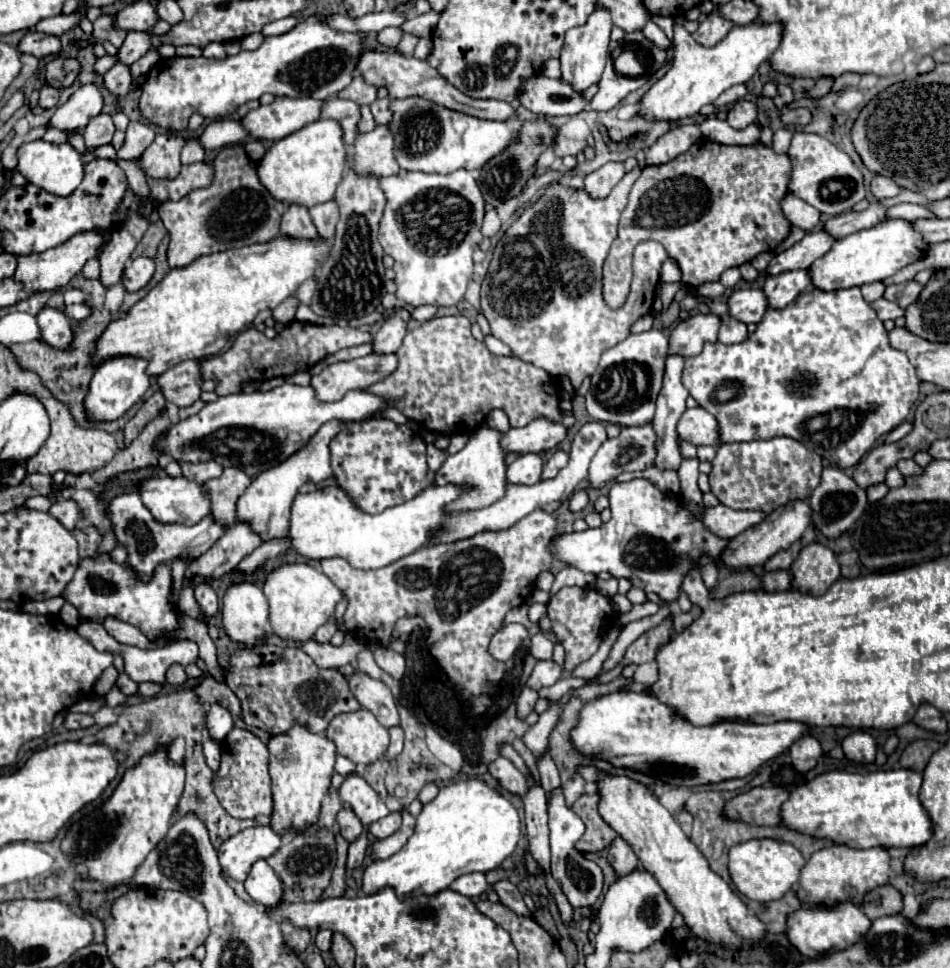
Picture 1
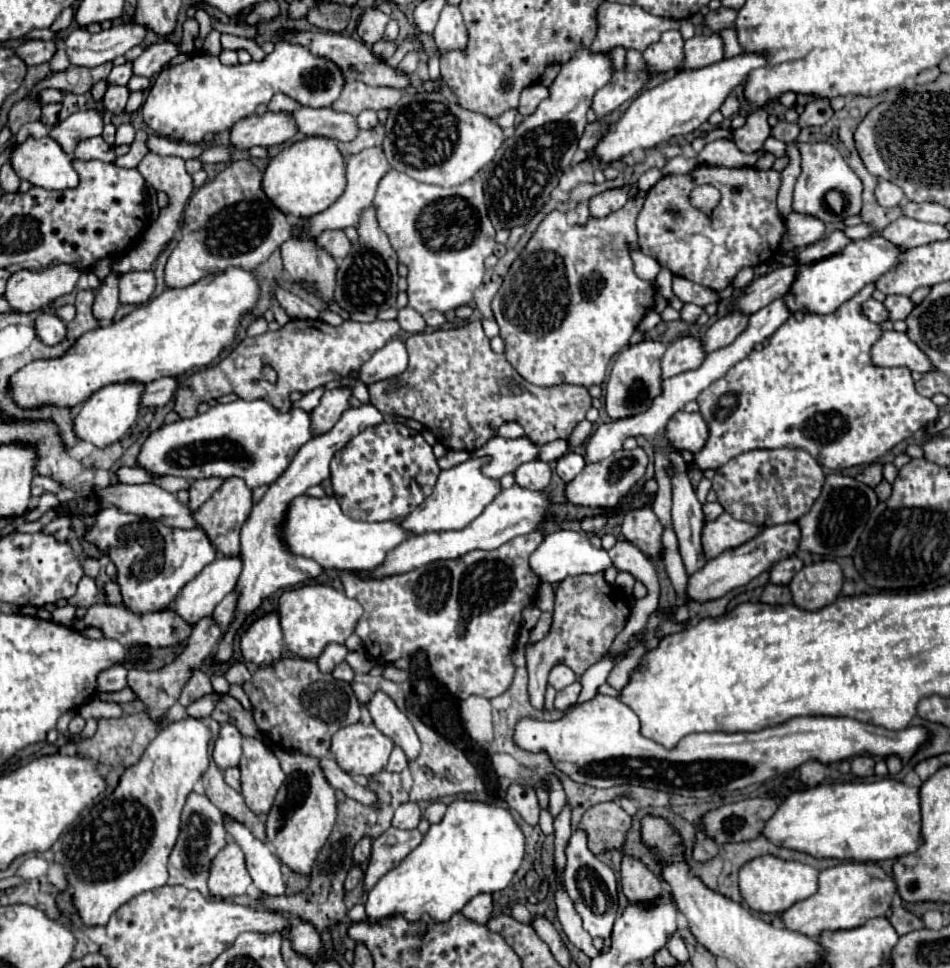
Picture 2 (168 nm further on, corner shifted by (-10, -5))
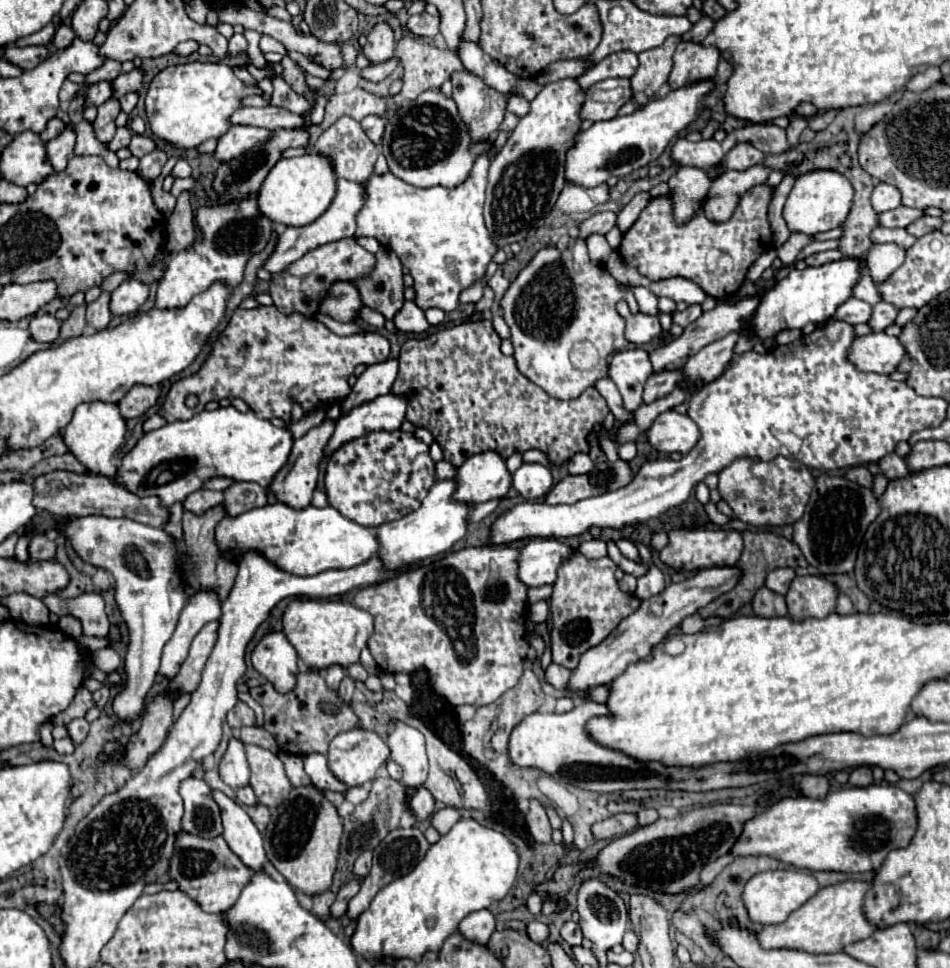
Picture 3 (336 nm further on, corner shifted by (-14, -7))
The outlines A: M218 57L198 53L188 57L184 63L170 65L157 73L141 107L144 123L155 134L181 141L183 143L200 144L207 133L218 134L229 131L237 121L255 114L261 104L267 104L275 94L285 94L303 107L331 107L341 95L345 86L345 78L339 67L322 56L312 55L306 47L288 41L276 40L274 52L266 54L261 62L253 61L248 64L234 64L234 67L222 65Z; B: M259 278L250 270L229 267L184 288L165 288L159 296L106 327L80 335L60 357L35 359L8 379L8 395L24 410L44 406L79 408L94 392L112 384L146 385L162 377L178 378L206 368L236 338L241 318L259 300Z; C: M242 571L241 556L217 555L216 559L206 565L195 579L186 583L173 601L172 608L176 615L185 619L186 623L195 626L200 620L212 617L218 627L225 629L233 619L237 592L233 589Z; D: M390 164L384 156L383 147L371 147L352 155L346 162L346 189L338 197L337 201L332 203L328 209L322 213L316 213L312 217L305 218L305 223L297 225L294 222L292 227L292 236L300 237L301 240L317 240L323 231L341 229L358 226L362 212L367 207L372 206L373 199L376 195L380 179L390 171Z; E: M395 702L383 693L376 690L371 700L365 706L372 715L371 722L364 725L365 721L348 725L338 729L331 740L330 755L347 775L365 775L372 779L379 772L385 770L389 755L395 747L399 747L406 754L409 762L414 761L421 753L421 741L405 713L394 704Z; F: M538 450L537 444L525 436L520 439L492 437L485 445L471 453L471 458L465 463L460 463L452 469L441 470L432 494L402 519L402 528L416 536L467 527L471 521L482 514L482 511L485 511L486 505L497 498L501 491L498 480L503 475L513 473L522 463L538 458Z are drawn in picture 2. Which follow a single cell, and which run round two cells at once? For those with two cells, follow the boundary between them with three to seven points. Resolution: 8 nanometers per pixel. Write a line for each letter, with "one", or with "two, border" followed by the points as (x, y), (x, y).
A: one
B: one
C: two, border (233, 590), (213, 609), (211, 616)
D: one
E: two, border (370, 722), (383, 732), (395, 746)
F: two, border (471, 458), (486, 456), (488, 461), (480, 471), (485, 476), (497, 480)

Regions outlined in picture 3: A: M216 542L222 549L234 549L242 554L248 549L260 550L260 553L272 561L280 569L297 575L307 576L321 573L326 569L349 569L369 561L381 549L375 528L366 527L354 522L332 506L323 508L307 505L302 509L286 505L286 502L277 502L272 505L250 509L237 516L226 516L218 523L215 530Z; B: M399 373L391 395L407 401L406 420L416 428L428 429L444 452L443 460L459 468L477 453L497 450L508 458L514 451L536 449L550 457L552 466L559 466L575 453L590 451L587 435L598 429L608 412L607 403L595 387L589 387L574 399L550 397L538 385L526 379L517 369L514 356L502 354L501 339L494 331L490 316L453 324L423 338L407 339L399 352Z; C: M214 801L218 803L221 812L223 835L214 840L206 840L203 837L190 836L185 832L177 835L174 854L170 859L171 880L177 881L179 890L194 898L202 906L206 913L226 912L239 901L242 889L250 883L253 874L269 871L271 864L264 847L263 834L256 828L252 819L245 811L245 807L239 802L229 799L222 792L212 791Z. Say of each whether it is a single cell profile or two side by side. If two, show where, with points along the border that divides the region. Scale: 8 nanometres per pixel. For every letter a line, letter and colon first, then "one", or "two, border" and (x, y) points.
A: one
B: one
C: two, border (222, 836), (227, 846), (253, 873)

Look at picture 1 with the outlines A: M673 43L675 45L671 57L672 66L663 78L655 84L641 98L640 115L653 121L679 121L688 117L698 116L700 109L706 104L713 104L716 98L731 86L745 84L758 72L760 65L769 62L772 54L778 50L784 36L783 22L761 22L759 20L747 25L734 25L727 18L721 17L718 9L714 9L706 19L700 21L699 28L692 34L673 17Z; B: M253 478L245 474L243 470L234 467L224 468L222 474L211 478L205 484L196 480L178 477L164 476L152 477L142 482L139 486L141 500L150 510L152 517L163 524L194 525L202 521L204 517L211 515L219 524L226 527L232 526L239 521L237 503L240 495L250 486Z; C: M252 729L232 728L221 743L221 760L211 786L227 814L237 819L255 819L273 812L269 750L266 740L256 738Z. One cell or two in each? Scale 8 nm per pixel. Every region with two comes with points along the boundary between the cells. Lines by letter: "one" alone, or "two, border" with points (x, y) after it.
A: two, border (735, 25), (714, 45), (703, 45), (692, 34)
B: two, border (205, 484), (209, 493), (211, 514)
C: one

